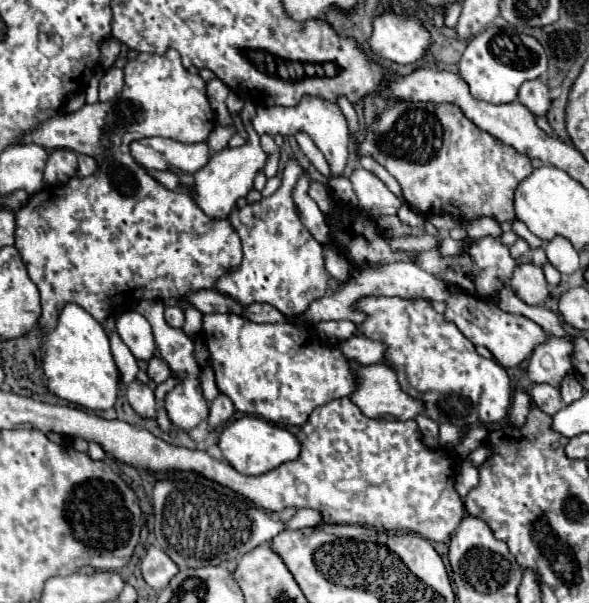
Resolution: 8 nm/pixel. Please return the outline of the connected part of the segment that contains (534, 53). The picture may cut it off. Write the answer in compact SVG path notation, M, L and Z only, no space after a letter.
M488 26L468 42L458 66L474 98L490 104L510 104L518 98L518 88L526 80L540 78L546 72L548 58L544 46L534 36L516 32L514 28Z

